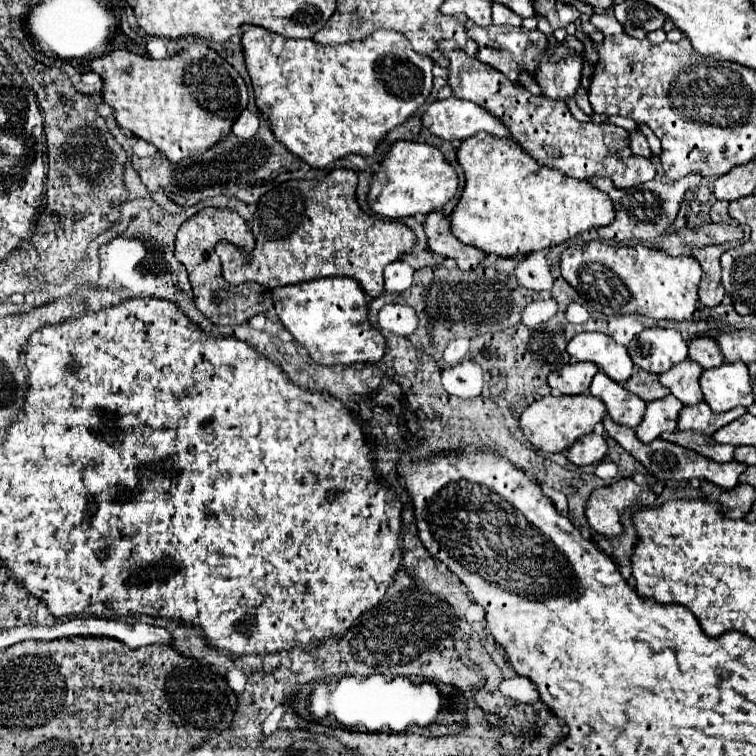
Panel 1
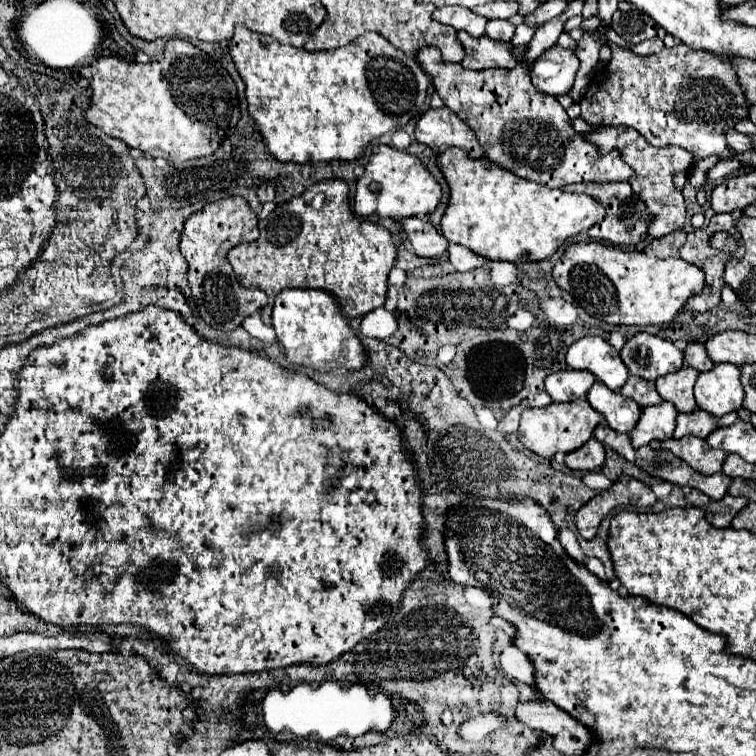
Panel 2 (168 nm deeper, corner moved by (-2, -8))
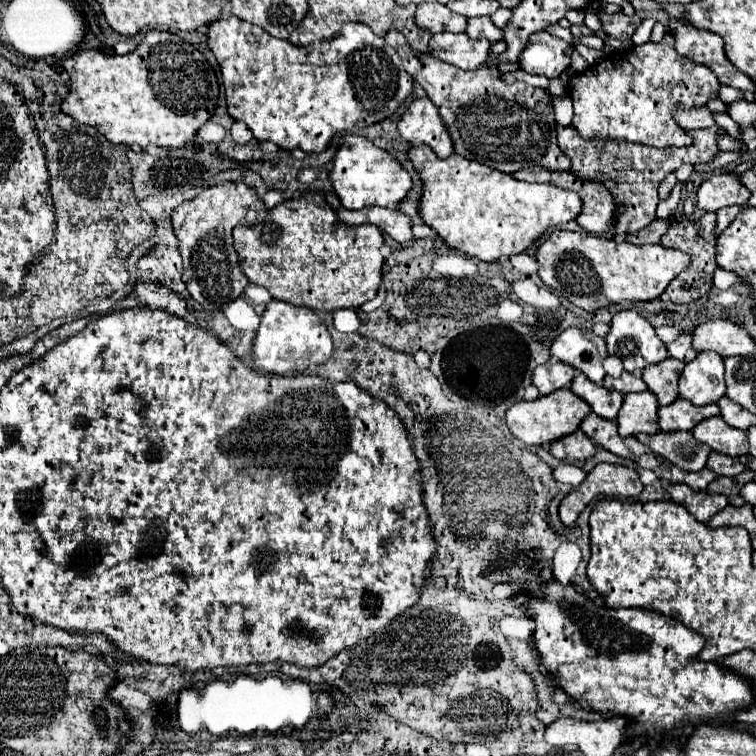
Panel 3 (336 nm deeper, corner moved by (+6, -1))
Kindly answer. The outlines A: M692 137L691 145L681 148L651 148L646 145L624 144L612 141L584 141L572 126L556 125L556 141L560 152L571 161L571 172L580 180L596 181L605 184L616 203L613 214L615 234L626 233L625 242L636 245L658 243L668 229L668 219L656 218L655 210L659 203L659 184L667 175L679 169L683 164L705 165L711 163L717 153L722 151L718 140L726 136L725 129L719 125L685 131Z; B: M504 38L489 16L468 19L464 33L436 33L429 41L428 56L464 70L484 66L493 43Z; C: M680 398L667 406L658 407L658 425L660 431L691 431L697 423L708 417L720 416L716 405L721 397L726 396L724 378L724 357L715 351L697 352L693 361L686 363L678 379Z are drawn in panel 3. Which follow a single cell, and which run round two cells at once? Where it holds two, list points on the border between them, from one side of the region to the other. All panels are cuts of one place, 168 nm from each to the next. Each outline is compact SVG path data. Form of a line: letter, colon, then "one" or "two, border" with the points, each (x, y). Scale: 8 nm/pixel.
A: two, border (655, 217), (643, 228), (627, 234)
B: two, border (464, 33), (471, 38), (488, 39), (492, 43)
C: two, border (680, 398), (685, 398), (697, 406), (710, 402), (715, 404)

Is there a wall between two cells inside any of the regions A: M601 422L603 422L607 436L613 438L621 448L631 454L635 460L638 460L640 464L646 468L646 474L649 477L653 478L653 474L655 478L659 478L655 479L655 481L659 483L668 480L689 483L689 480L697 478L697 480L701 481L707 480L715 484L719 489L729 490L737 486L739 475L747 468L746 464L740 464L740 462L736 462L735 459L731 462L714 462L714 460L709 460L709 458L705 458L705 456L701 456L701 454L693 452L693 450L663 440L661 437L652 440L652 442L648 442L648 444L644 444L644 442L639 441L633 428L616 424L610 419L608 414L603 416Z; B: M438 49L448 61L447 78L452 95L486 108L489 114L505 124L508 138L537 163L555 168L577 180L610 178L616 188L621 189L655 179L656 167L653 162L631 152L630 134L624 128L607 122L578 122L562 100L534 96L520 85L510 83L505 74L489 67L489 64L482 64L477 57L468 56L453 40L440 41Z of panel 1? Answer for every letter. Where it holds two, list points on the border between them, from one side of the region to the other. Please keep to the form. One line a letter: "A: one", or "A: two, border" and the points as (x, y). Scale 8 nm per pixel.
A: one
B: one

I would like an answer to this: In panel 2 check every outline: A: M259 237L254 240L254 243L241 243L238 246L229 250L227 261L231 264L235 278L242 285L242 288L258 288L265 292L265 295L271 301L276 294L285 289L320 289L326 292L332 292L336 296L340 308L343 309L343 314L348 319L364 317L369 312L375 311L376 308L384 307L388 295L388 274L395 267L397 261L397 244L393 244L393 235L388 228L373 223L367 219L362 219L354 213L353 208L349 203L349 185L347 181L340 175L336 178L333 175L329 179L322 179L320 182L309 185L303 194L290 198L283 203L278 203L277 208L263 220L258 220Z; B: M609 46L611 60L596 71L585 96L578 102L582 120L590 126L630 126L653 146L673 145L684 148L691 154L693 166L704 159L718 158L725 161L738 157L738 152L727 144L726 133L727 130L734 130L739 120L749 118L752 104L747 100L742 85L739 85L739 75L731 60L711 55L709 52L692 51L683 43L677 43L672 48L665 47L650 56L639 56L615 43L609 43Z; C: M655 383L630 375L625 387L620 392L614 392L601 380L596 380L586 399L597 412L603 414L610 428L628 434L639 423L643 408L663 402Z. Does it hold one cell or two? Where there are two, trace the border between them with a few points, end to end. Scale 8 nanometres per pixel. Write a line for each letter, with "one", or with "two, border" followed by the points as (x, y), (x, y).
A: one
B: one
C: two, border (619, 392), (632, 399), (641, 409)

